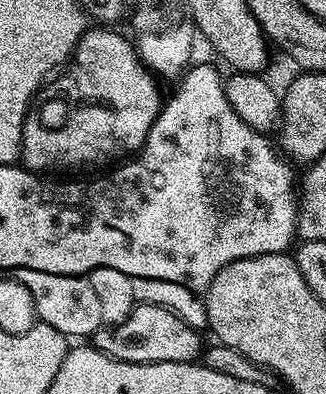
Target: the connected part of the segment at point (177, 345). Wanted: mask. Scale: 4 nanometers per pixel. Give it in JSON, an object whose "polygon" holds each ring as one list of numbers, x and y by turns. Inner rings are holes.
{"polygon":[[139,303,117,326,94,332,92,346,108,357,129,363,192,363,204,350,198,335,199,328,188,325,174,311,155,303]]}

